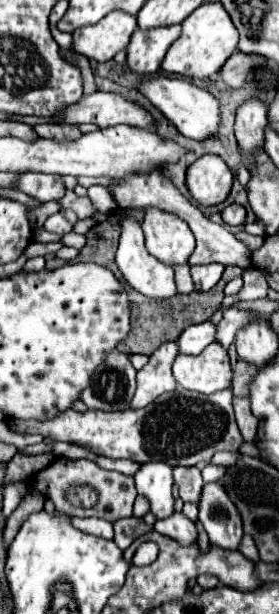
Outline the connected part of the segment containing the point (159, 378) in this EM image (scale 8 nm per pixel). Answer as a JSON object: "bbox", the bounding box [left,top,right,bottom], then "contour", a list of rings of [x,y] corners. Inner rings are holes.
{"bbox":[128,341,178,409],"contour":[[[174,341],[164,343],[150,355],[150,361],[136,375],[138,387],[128,409],[142,409],[162,393],[176,389],[176,381],[172,377],[172,361],[176,359],[176,355],[178,347]]]}

